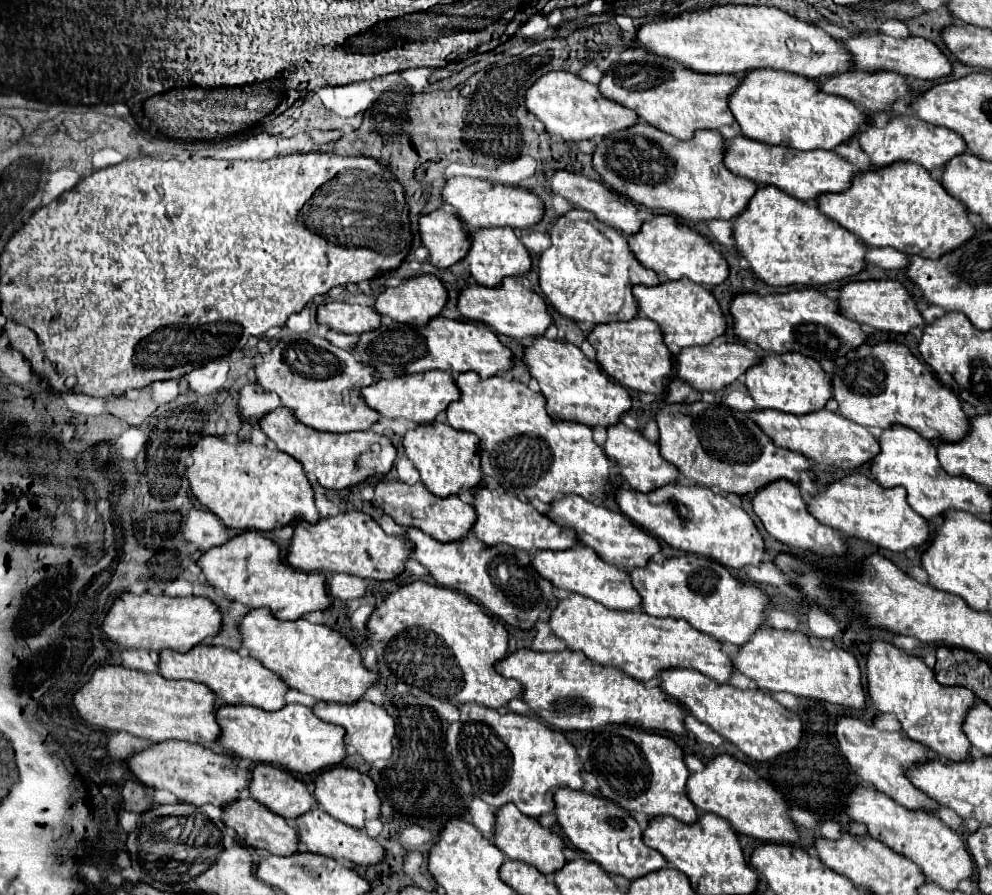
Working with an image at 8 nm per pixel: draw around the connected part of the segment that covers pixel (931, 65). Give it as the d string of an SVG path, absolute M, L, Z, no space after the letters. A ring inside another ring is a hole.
M866 33L866 35L858 35L850 41L844 41L844 45L854 57L854 67L860 71L870 71L870 73L892 71L892 73L910 75L910 77L924 79L924 81L940 81L952 73L950 59L932 41L926 41L922 37L896 39L896 37L888 37L884 33L880 33L880 35Z

